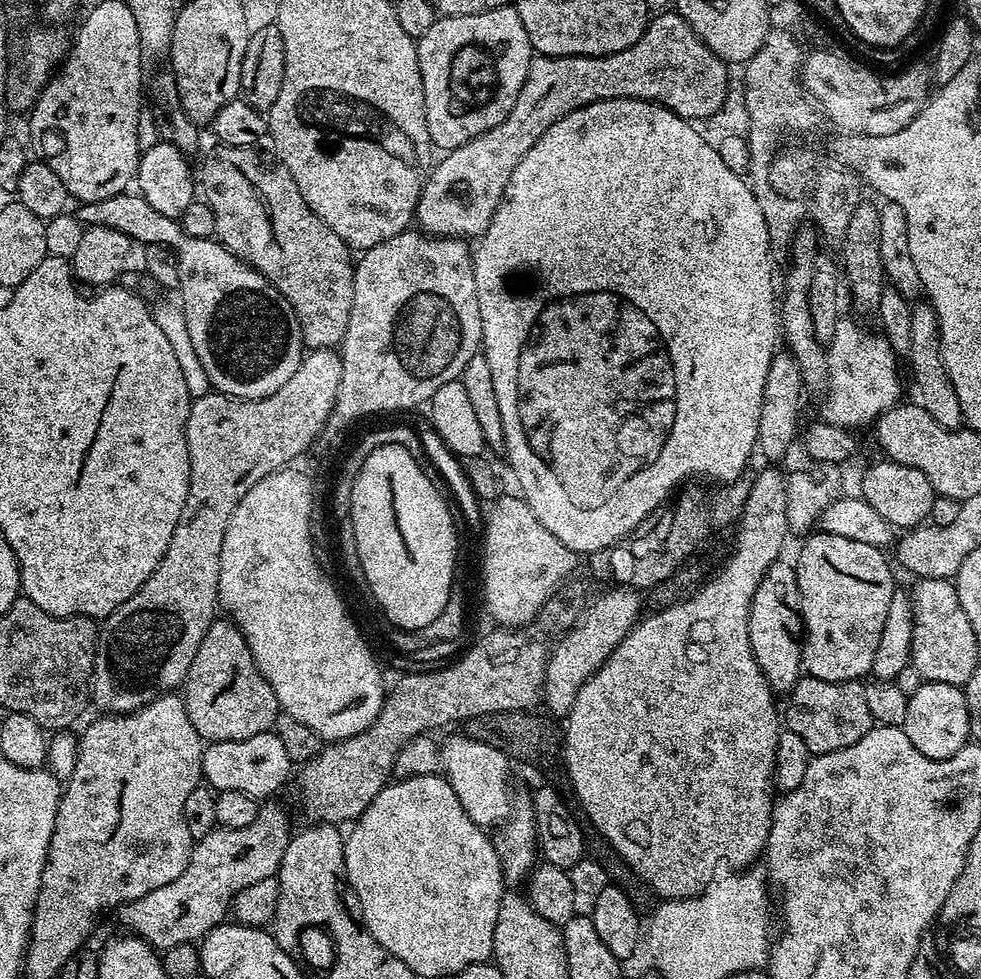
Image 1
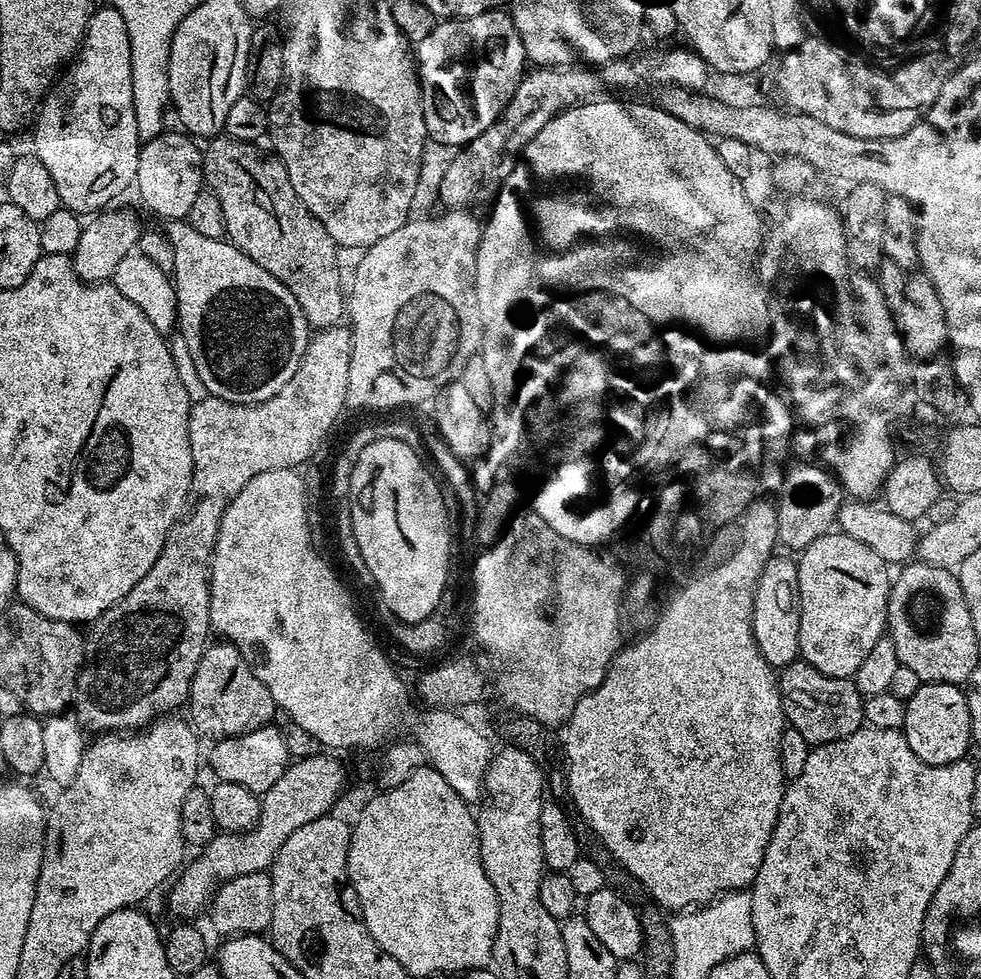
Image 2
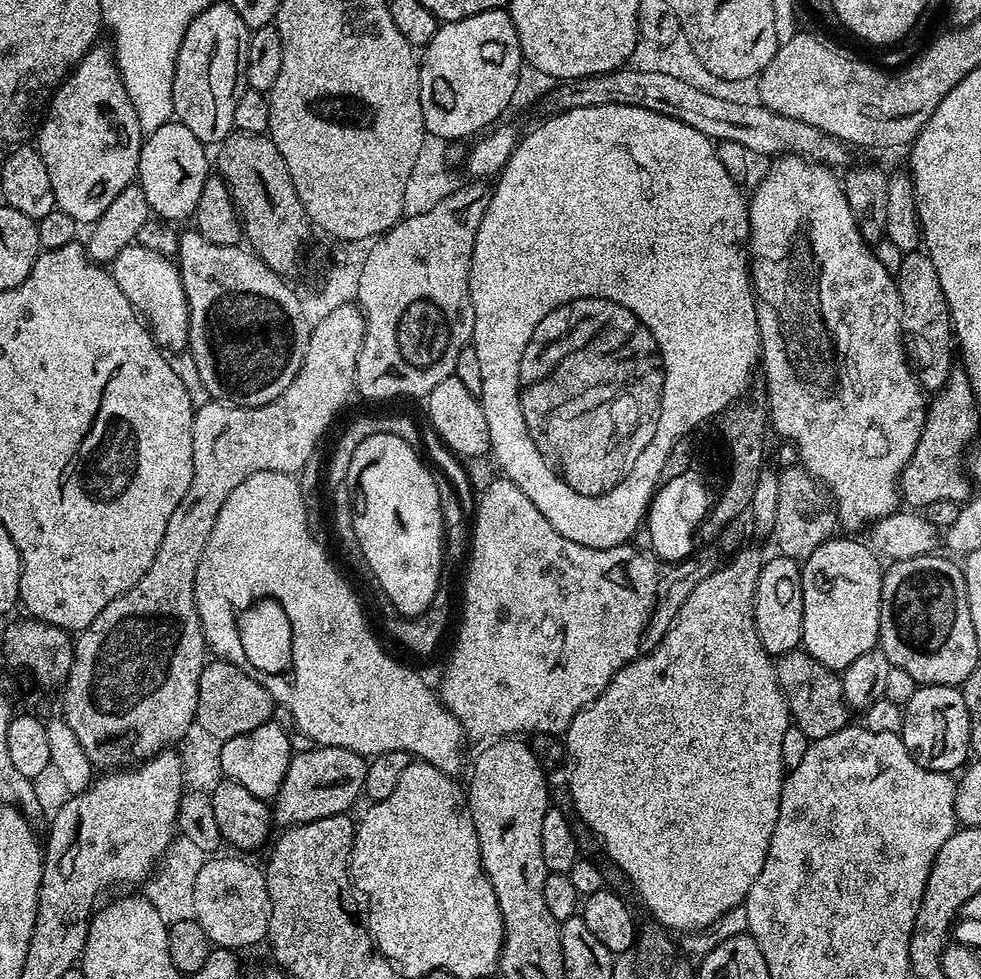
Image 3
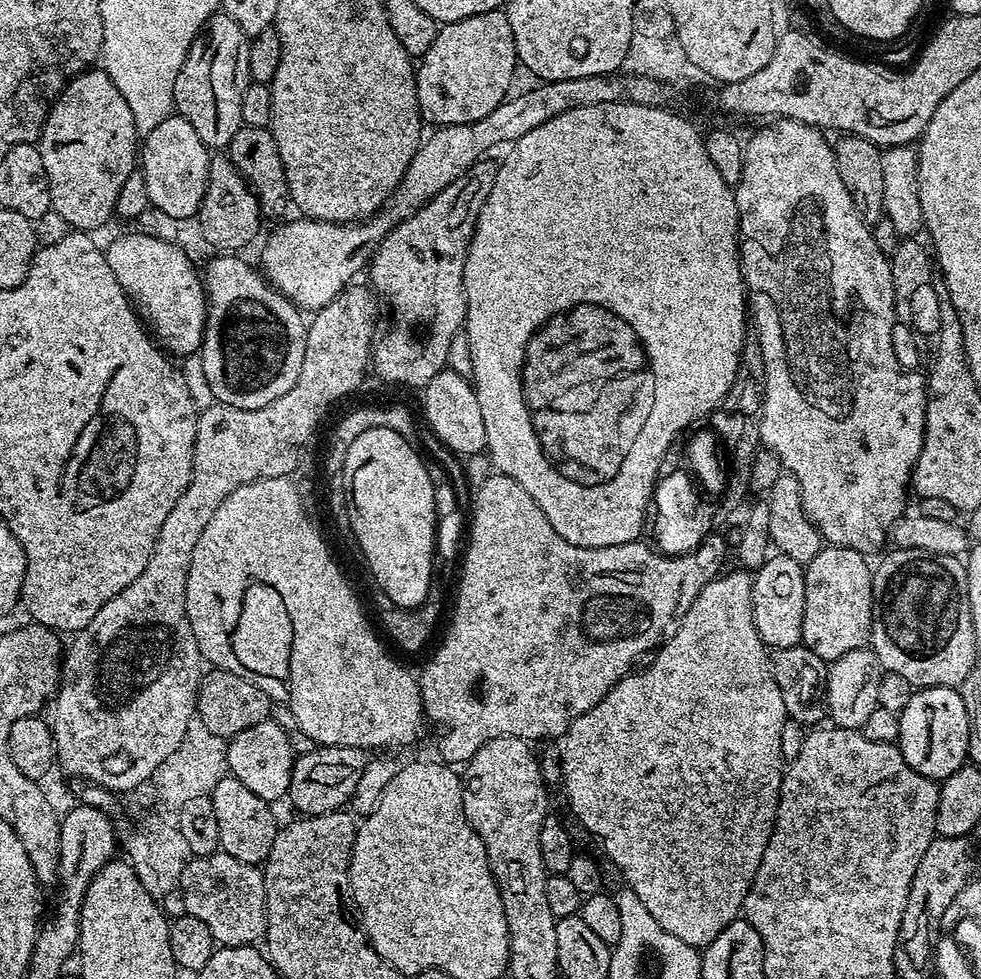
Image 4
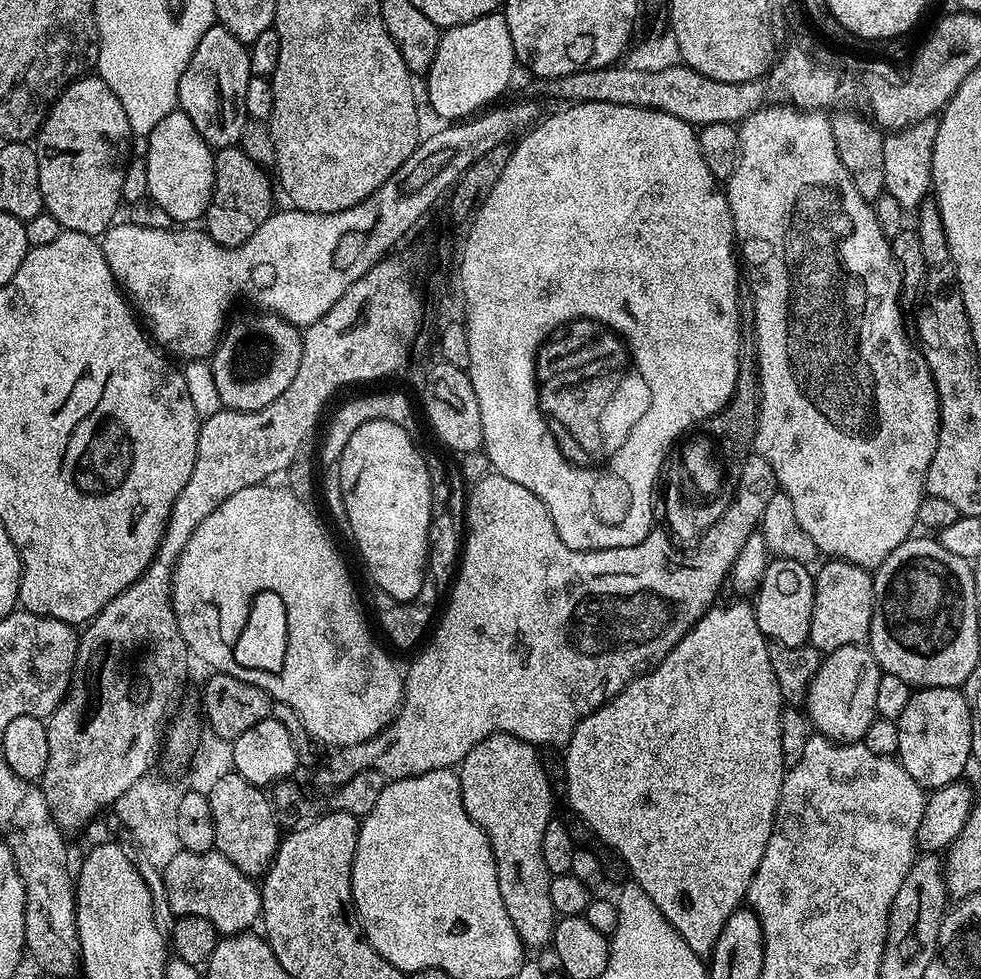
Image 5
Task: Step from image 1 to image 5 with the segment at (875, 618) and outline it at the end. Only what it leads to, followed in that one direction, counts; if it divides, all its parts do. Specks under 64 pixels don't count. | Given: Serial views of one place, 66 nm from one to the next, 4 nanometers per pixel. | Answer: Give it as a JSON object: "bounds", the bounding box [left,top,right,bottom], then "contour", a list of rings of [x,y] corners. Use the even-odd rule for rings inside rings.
{"bounds":[808,558,873,654],"contour":[[[832,558],[824,563],[828,564],[821,563],[814,572],[814,614],[810,618],[808,635],[812,647],[817,648],[821,654],[851,644],[863,645],[867,641],[872,621],[873,573],[839,558]]]}

